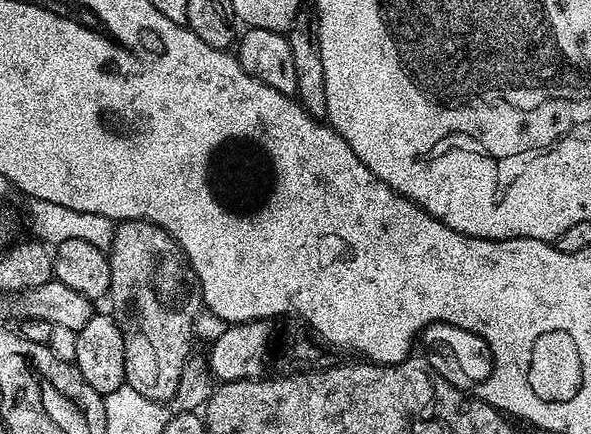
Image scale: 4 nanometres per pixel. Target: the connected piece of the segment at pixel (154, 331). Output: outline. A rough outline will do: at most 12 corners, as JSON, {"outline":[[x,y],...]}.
{"outline":[[120,221],[110,312],[126,384],[170,402],[192,356],[199,281],[148,221]]}

